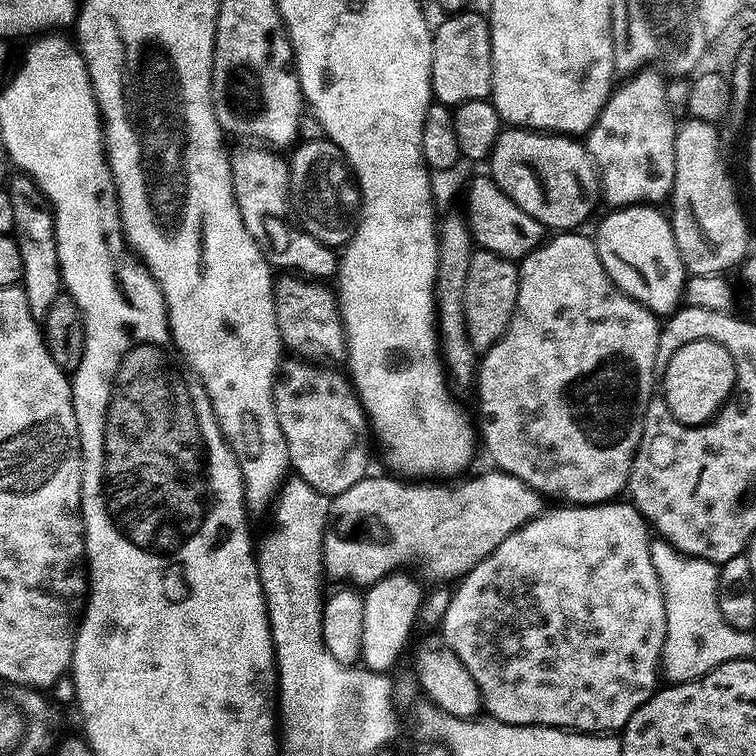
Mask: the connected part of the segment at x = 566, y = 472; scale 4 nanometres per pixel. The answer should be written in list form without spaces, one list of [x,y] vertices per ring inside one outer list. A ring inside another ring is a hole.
[[[564,230],[551,240],[545,239],[536,249],[529,252],[527,256],[519,261],[518,267],[520,269],[520,281],[518,282],[518,302],[514,314],[510,318],[510,322],[506,326],[506,330],[502,334],[502,338],[498,342],[494,342],[494,346],[490,346],[487,352],[483,353],[482,359],[478,364],[478,375],[474,380],[474,389],[476,388],[476,408],[480,411],[480,420],[478,416],[478,436],[482,441],[482,448],[488,451],[488,456],[493,460],[495,467],[501,472],[510,474],[514,478],[518,478],[522,482],[526,482],[526,486],[530,486],[535,492],[539,492],[545,498],[551,498],[556,502],[567,502],[572,506],[579,506],[582,504],[603,504],[605,502],[612,502],[617,499],[619,492],[625,491],[628,475],[630,474],[630,466],[632,465],[632,456],[636,453],[636,447],[640,444],[640,428],[644,425],[644,412],[648,408],[648,401],[653,395],[652,388],[656,384],[656,355],[658,354],[658,342],[660,341],[660,330],[662,327],[661,321],[658,319],[655,312],[650,311],[649,308],[643,308],[641,304],[634,298],[630,298],[625,294],[618,285],[616,285],[610,278],[610,274],[606,274],[606,270],[602,266],[602,262],[598,258],[598,250],[596,249],[596,241],[591,235],[579,236],[581,233],[576,230]]]

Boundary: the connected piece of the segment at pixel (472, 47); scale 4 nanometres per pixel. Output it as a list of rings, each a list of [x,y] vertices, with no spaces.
[[[472,11],[445,15],[432,33],[432,95],[441,104],[455,106],[491,97],[492,27],[485,13]]]

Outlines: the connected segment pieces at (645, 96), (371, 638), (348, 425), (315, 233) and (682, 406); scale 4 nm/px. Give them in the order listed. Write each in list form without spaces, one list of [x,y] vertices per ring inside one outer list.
[[[648,66],[644,72],[636,72],[625,84],[617,83],[612,95],[604,104],[604,109],[586,133],[586,147],[592,163],[600,177],[600,196],[608,206],[627,206],[630,204],[659,205],[659,200],[667,201],[674,186],[674,166],[676,155],[677,121],[664,101],[665,77],[657,69]]]
[[[395,570],[383,576],[378,582],[367,585],[363,593],[362,610],[362,654],[363,667],[369,672],[391,673],[390,670],[400,660],[412,627],[417,627],[420,614],[421,581],[415,575],[407,576],[407,571]]]
[[[303,358],[285,359],[276,374],[276,384],[272,388],[278,426],[282,430],[282,438],[286,438],[291,471],[299,479],[314,486],[314,490],[329,498],[342,494],[342,490],[350,490],[354,482],[358,482],[370,472],[368,468],[370,421],[364,414],[364,408],[360,404],[360,398],[352,386],[351,379],[343,371],[335,372],[332,368],[335,367],[325,366],[320,362],[309,362]]]
[[[325,138],[323,140],[305,140],[291,149],[288,160],[288,194],[290,208],[295,219],[318,242],[336,250],[348,243],[356,231],[356,221],[360,219],[360,189],[344,159],[340,147]]]
[[[699,339],[672,352],[664,382],[660,385],[660,396],[676,421],[698,426],[709,422],[719,412],[735,381],[736,371],[730,352],[712,339]]]

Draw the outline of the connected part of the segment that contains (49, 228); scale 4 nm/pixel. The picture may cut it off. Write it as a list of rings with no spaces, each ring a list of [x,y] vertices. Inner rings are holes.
[[[13,175],[7,181],[6,191],[10,194],[10,202],[14,202],[14,222],[16,223],[14,239],[18,246],[18,254],[22,254],[22,278],[19,287],[24,289],[26,302],[30,306],[30,314],[34,314],[37,322],[43,322],[50,306],[54,306],[54,302],[64,288],[64,279],[58,262],[52,209],[45,200],[43,192],[36,187],[29,176]]]

